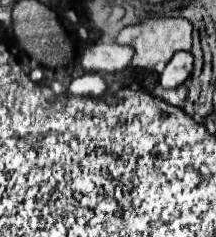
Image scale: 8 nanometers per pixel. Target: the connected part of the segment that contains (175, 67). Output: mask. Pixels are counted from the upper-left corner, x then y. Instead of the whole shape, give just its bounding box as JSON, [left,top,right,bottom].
[159,51,193,89]

